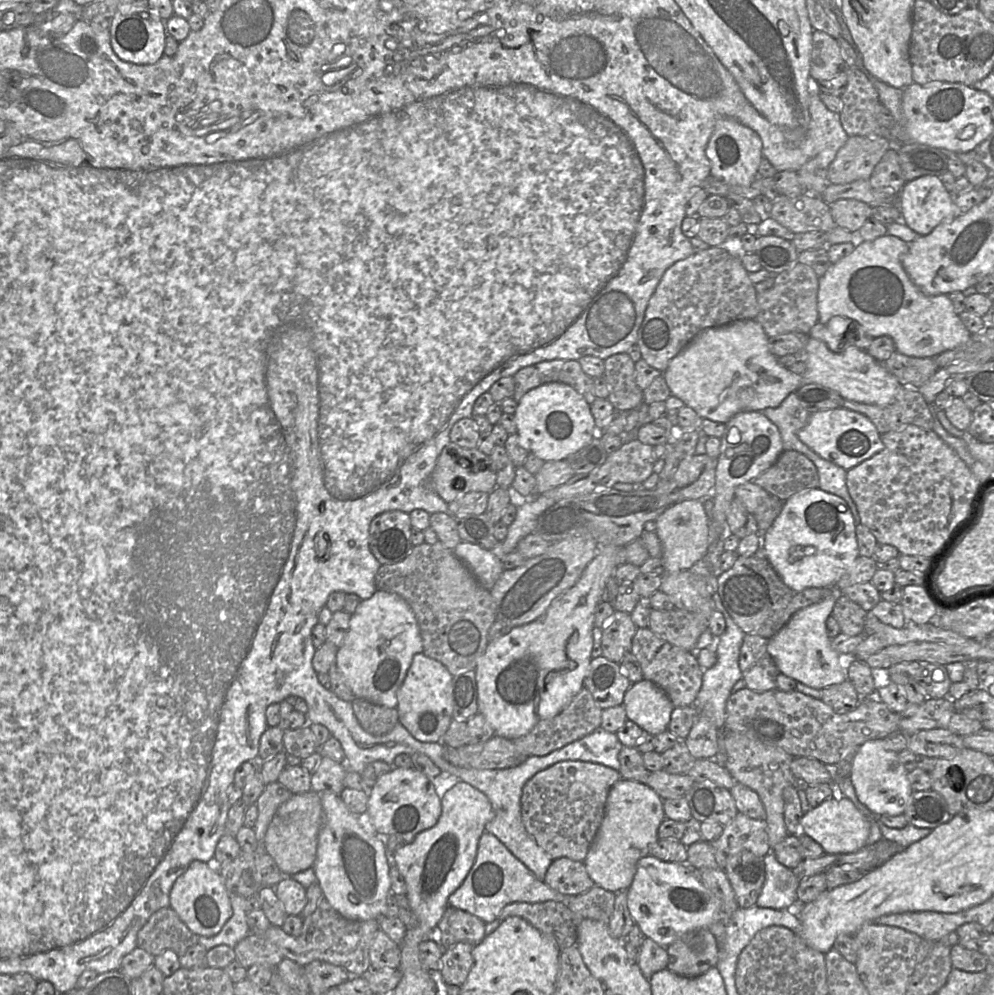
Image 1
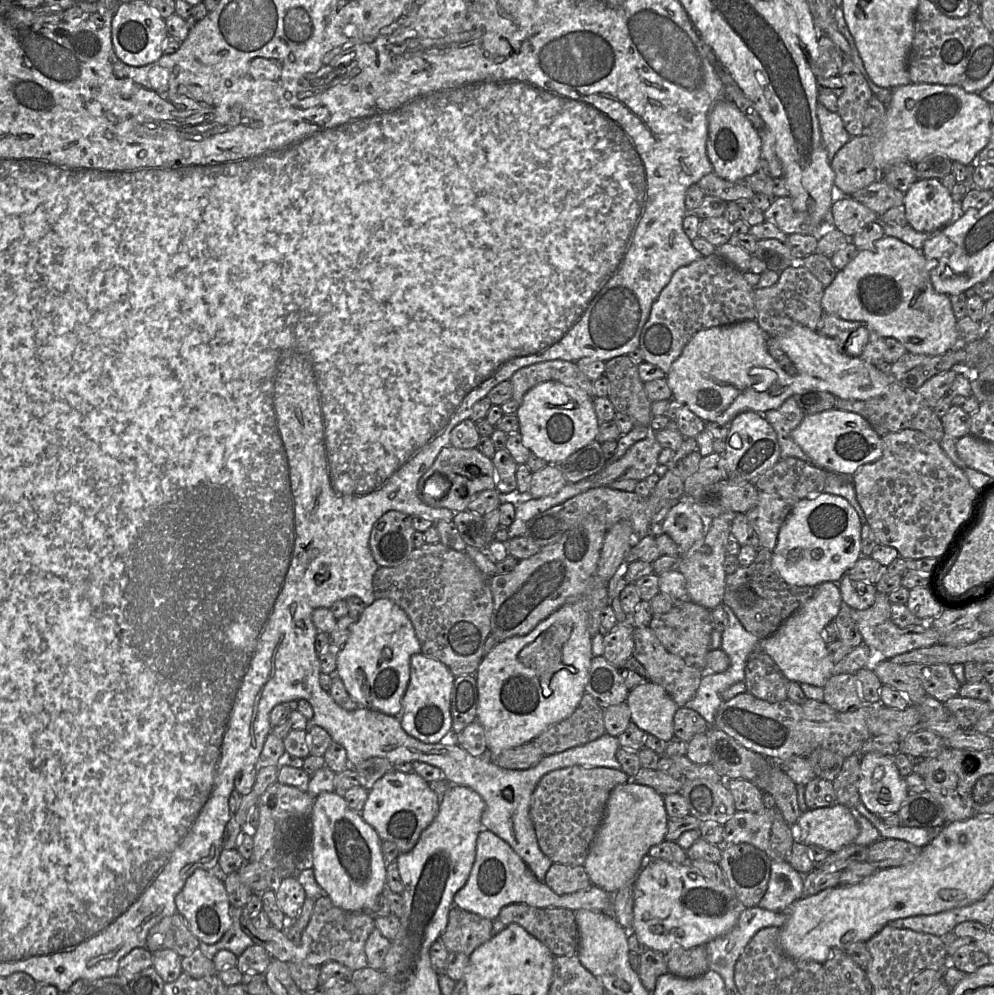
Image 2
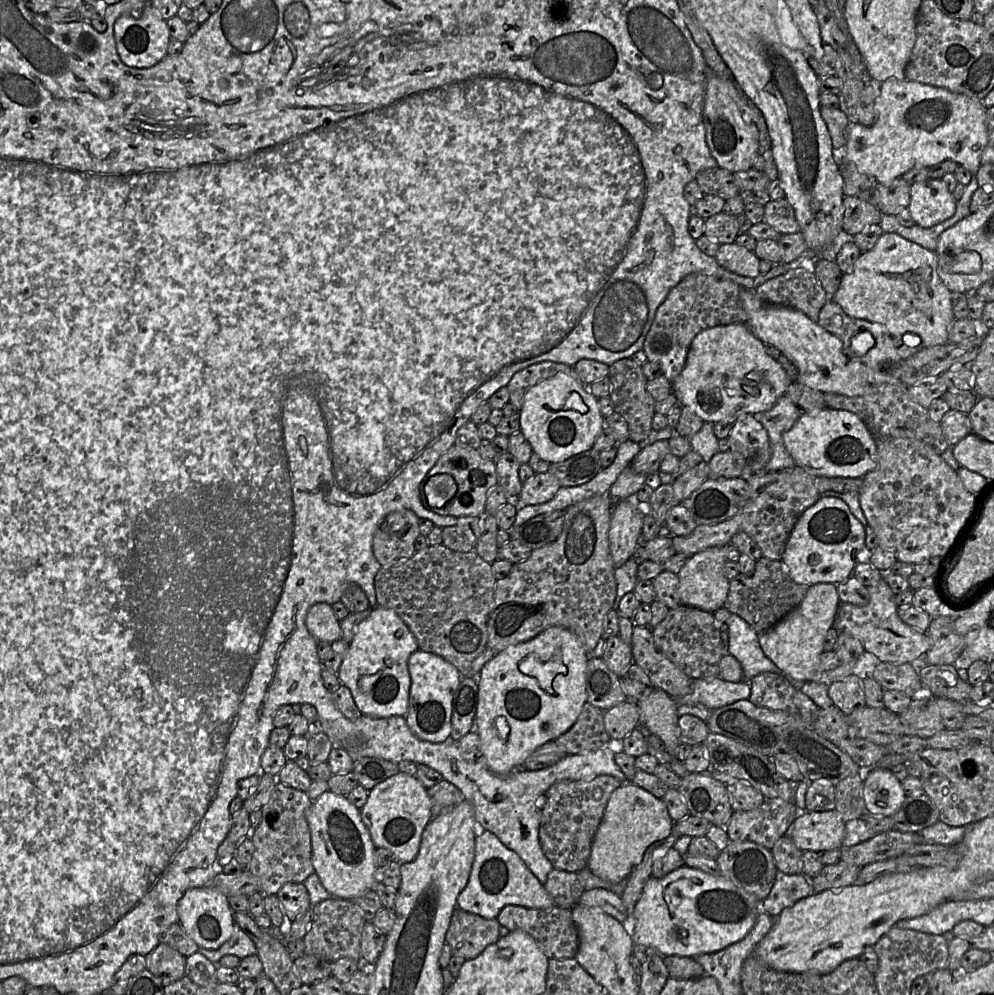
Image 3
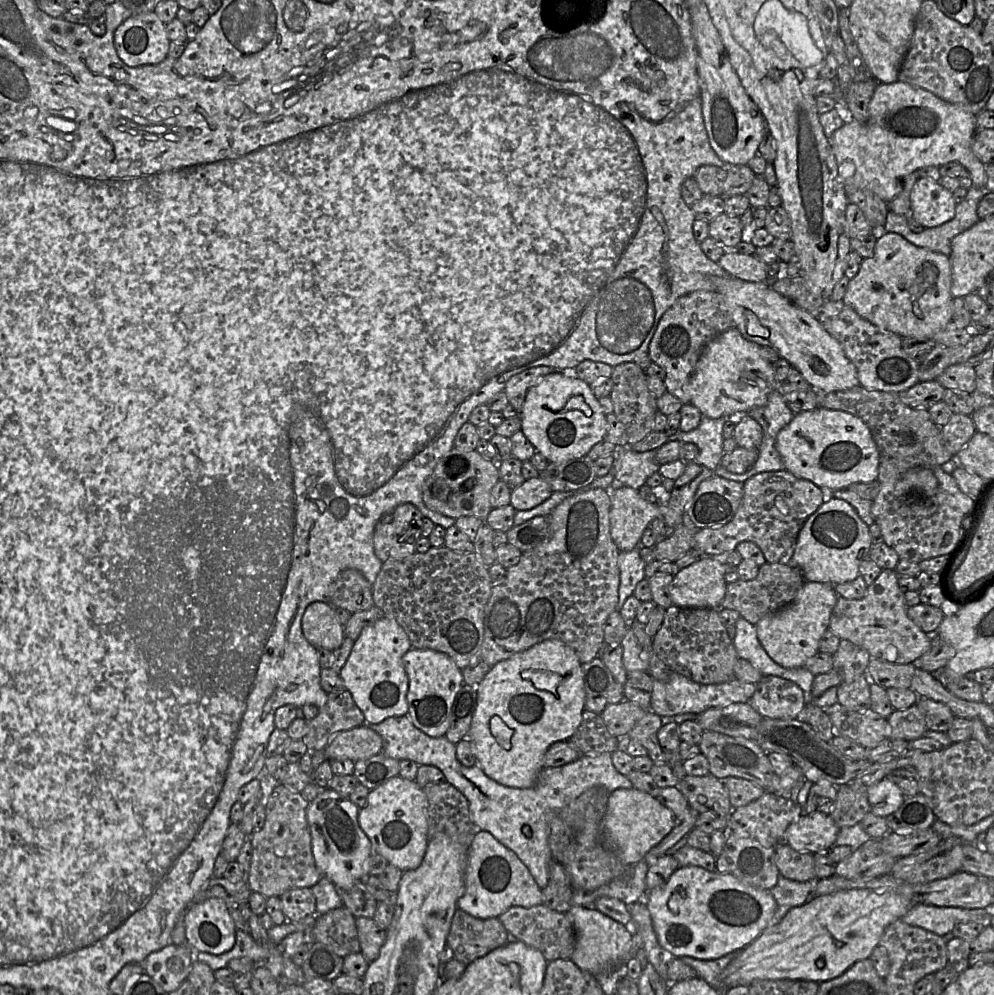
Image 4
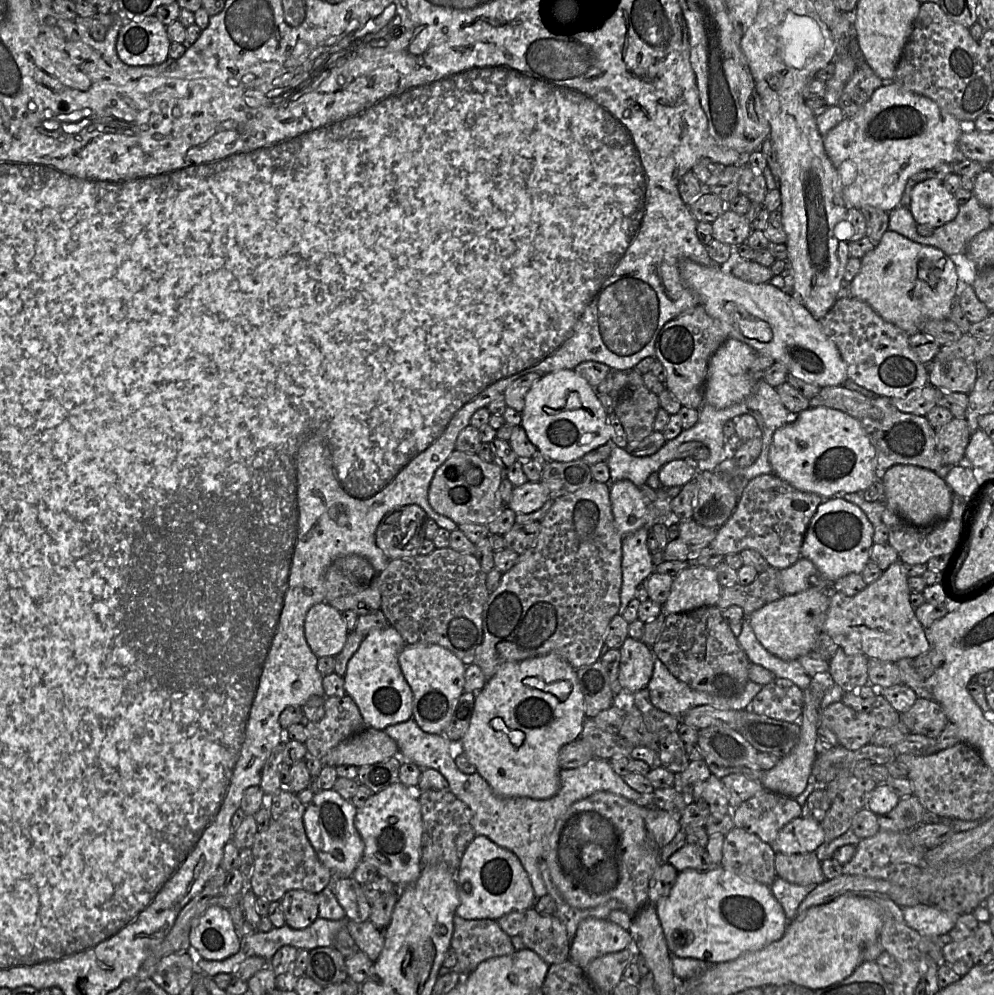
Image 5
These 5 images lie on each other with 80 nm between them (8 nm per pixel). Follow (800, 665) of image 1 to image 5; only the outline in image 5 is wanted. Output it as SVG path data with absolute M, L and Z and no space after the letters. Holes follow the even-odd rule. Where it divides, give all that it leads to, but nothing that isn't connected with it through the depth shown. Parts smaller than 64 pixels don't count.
M813 586L796 594L783 595L745 618L749 618L756 638L766 650L783 660L796 660L812 651L818 634L822 632L830 592L833 592L830 586L829 590Z

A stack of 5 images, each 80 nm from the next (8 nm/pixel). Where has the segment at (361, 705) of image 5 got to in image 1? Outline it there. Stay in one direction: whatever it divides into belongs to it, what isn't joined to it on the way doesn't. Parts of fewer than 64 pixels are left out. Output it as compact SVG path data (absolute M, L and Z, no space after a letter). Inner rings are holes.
M378 589L372 597L362 600L351 614L349 629L338 647L335 664L356 698L388 708L397 708L397 691L406 677L413 656L422 653L423 649L419 624L410 605L400 595Z

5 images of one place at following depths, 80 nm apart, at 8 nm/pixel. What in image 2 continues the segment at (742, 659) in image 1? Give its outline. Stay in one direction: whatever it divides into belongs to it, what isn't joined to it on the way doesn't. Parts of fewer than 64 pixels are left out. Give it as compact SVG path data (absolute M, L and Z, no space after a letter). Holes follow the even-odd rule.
M758 647L748 658L745 666L747 692L770 703L788 699L789 680L774 660Z

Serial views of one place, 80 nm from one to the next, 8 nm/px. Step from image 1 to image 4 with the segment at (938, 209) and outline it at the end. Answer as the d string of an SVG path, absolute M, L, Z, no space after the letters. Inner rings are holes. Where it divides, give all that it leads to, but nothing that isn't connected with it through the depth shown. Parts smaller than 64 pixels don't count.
M919 178L911 191L910 210L924 228L939 226L955 215L952 192L931 178Z

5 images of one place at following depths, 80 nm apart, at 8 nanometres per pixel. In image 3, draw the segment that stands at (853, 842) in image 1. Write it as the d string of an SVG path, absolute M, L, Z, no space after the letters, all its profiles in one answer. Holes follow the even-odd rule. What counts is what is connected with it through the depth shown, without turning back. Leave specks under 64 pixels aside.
M836 810L823 812L800 811L789 830L798 849L825 852L842 847L846 822Z

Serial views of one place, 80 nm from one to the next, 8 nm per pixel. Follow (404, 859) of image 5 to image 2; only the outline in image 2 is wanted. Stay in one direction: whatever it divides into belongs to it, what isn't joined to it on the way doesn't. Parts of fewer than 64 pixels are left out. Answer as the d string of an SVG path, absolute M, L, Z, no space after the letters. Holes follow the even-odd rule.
M394 770L375 782L360 813L382 841L391 841L400 853L406 853L414 848L422 831L435 819L440 800L430 783L414 771L405 773Z

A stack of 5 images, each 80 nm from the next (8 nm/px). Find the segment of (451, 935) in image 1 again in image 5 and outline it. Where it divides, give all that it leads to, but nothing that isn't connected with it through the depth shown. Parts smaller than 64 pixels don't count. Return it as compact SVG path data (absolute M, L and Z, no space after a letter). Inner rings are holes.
M455 913L453 918L451 948L457 956L454 968L463 975L494 957L506 956L516 951L511 937L493 919L465 919Z

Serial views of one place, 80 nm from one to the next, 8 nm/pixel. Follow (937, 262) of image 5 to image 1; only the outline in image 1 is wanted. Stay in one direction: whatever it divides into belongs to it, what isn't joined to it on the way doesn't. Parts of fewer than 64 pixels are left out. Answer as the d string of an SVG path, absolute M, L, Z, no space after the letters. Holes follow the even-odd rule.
M886 234L874 241L857 241L851 254L836 263L818 280L818 322L827 324L834 316L854 321L871 337L889 336L895 343L896 352L910 357L935 358L939 354L966 343L971 333L967 330L946 294L924 294L909 278L902 265L909 244L900 238Z

